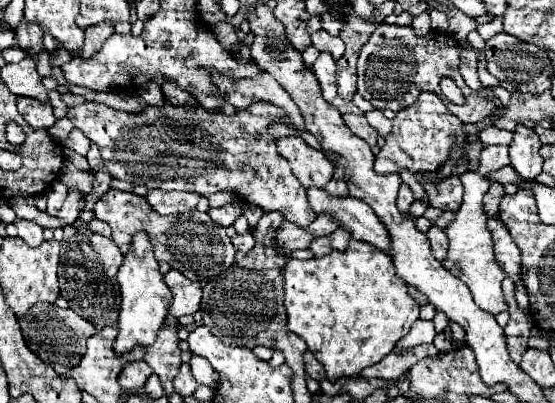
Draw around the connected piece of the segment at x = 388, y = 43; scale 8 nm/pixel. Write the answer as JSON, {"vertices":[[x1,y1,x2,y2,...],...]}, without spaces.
{"vertices":[[383,23,373,31,369,41,361,47,357,61,357,77,359,77,357,91,375,109,399,111,403,107,411,107,417,101,419,93,423,91,431,91,443,97,439,87,439,77,451,77,467,97,467,103,463,107,451,103,451,113,465,123,479,123,495,111,495,93,489,87,473,91,465,85,459,73,461,51,463,51,461,45,449,33,429,31,427,35,415,35,415,31,409,25,401,27,401,25]]}

